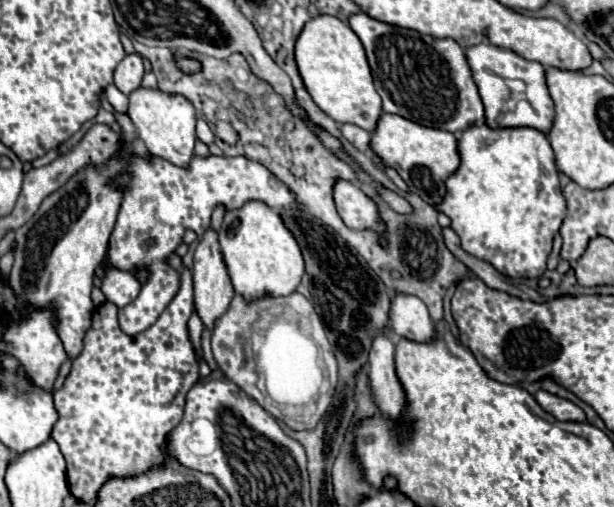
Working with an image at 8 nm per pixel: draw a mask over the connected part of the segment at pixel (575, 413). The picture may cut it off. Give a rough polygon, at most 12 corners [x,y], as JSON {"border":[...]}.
{"border":[[538,390],[536,402],[562,422],[586,422],[570,400]]}

